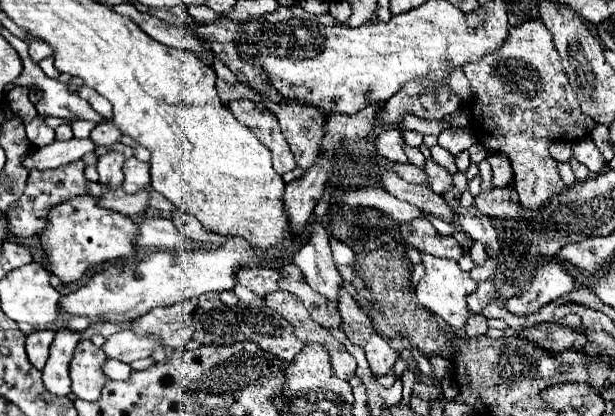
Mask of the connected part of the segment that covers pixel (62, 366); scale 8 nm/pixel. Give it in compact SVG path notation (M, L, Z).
M59 330L55 334L55 340L51 344L51 354L43 370L43 384L55 396L67 396L71 392L69 362L79 340L81 340L79 332Z

